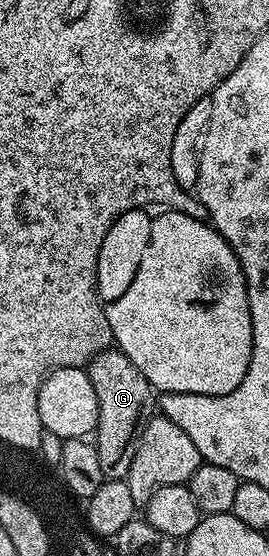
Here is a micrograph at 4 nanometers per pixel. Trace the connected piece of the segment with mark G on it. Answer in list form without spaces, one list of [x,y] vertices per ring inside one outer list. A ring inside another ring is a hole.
[[[112,347],[96,353],[85,366],[93,391],[97,391],[97,427],[93,434],[97,459],[101,459],[101,475],[109,481],[124,480],[133,463],[135,442],[153,409],[153,390],[149,379],[133,367],[119,348]]]

